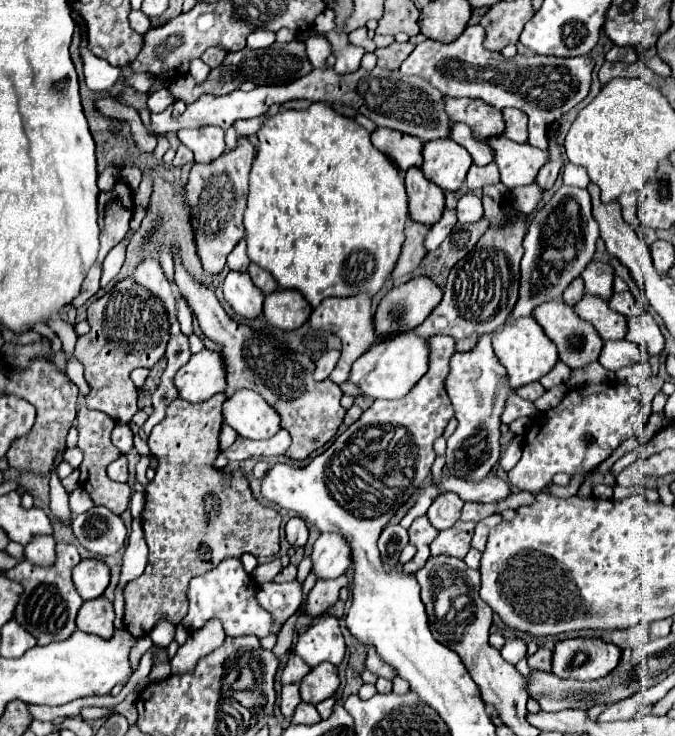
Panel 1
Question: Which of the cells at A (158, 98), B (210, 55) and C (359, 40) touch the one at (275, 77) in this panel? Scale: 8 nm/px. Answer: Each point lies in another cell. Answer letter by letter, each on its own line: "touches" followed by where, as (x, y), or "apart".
A: touches (171, 92)
B: touches (221, 62)
C: apart

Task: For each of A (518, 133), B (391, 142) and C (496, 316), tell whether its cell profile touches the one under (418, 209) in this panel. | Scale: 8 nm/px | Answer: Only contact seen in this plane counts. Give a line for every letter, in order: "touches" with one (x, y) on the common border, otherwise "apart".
A: apart
B: touches (410, 167)
C: apart

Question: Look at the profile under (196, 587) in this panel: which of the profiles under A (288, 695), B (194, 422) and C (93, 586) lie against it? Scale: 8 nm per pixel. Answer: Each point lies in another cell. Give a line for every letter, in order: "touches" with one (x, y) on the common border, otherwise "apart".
A: apart
B: touches (197, 576)
C: apart

